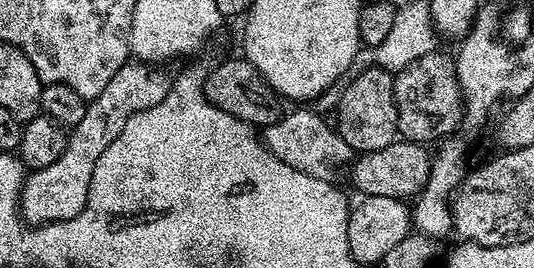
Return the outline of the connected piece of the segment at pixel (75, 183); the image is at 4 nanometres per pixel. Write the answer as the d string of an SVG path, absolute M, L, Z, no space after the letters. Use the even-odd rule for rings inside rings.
M129 60L122 68L118 68L110 84L106 84L106 88L102 88L102 92L98 92L98 96L88 102L86 116L82 116L82 121L71 127L66 152L62 152L54 164L46 164L46 168L31 171L27 175L29 178L23 179L18 214L29 227L70 220L88 209L88 193L98 156L102 156L102 152L106 152L106 148L118 140L118 136L126 130L126 120L130 120L130 116L158 104L170 89L170 78L168 82L164 68L145 62Z

